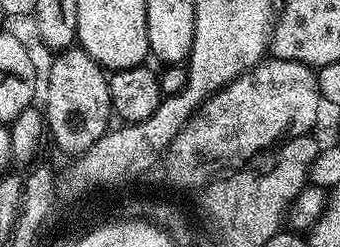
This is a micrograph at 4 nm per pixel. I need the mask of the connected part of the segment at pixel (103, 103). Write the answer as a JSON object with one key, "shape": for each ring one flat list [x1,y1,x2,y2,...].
{"shape":[[71,47,61,50,58,57,50,65,50,70,44,73,44,93,46,89,46,105,44,104,44,116,52,141,59,145,66,153,81,155,93,147,96,142,105,135,112,125,112,110,110,107,110,82,107,70,92,59,80,47]]}

